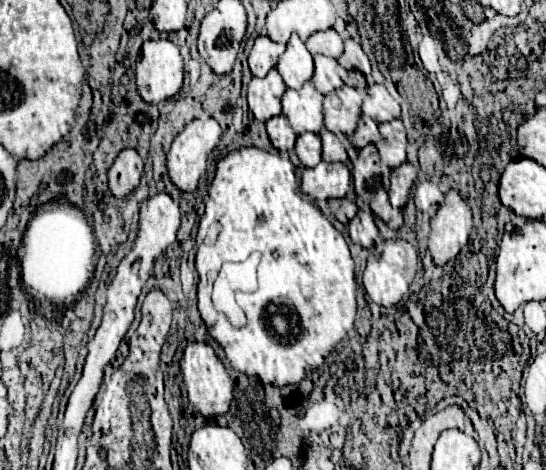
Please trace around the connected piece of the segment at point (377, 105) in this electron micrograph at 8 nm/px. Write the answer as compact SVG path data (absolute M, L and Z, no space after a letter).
M373 84L367 88L367 98L363 100L361 110L369 118L373 118L377 124L399 118L399 114L401 114L399 104L393 100L393 96L387 92L387 88L381 84Z

